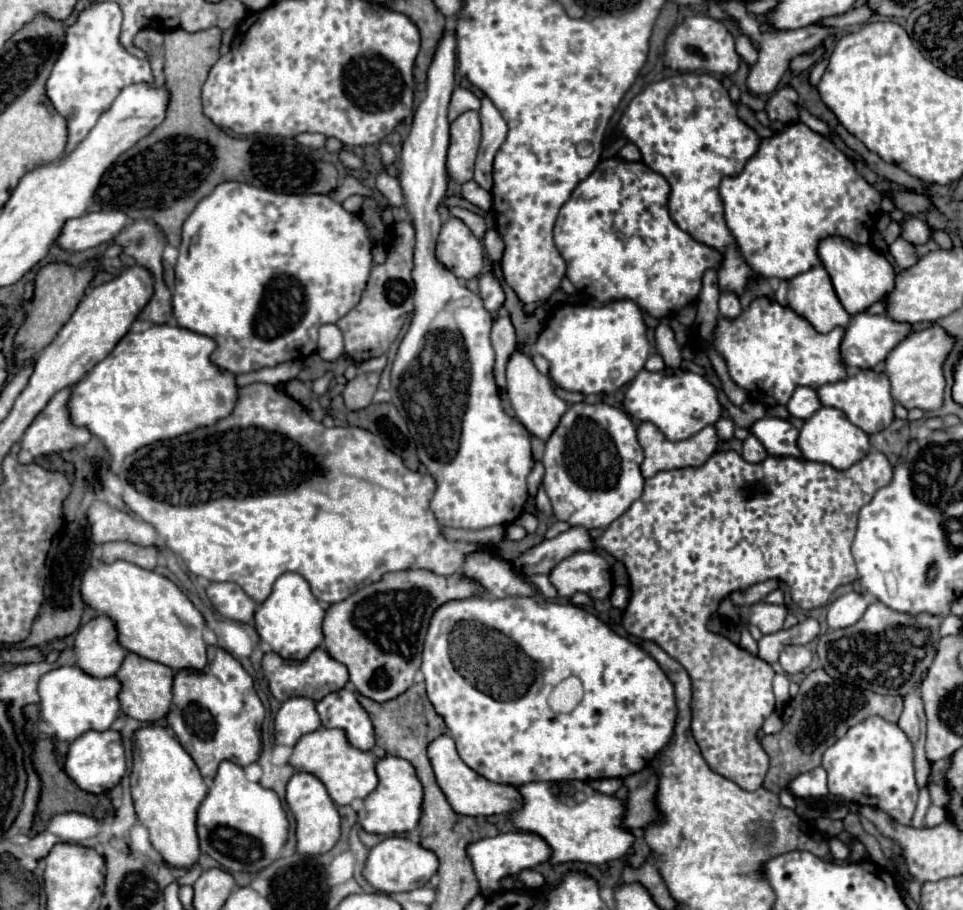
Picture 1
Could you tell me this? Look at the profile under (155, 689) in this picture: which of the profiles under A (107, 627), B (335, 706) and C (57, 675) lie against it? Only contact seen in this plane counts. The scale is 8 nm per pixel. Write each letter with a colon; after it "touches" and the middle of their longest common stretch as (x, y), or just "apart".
A: touches (121, 663)
B: apart
C: touches (117, 693)

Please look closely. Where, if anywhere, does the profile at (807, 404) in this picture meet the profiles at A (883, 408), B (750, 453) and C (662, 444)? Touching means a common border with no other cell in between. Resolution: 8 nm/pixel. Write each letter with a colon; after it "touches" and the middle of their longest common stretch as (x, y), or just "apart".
A: touches (818, 397)
B: apart
C: apart

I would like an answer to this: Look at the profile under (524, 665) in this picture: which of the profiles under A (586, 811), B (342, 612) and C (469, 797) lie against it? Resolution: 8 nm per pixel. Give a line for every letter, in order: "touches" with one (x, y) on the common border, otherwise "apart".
A: touches (552, 781)
B: touches (431, 617)
C: touches (472, 767)

